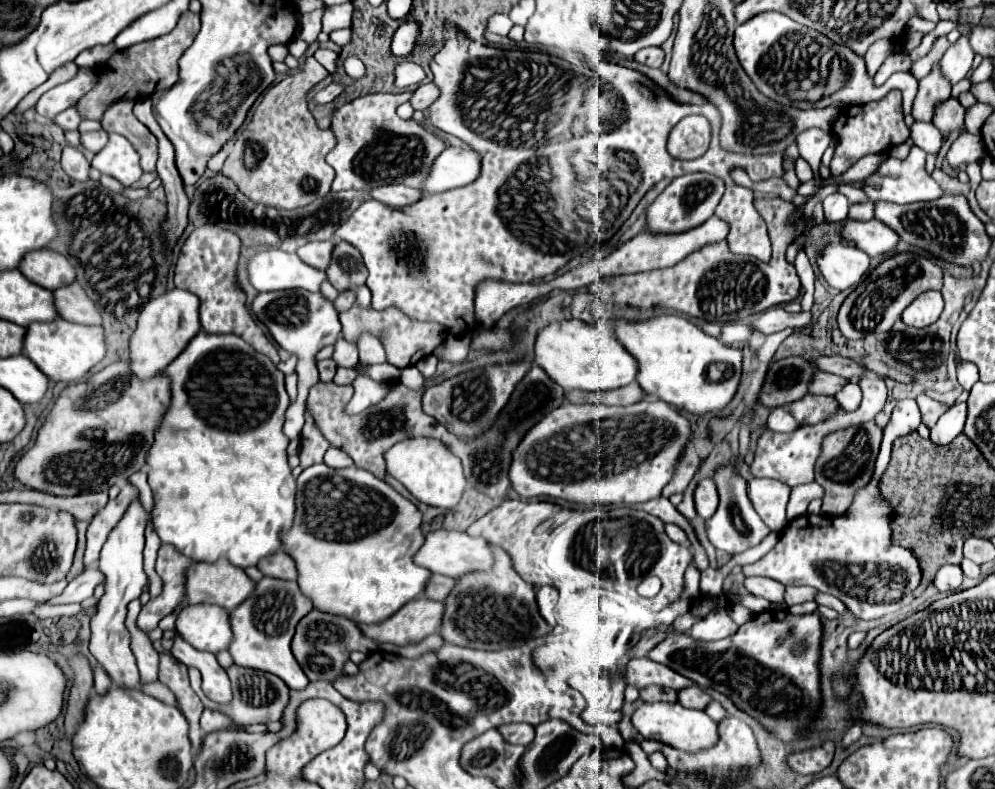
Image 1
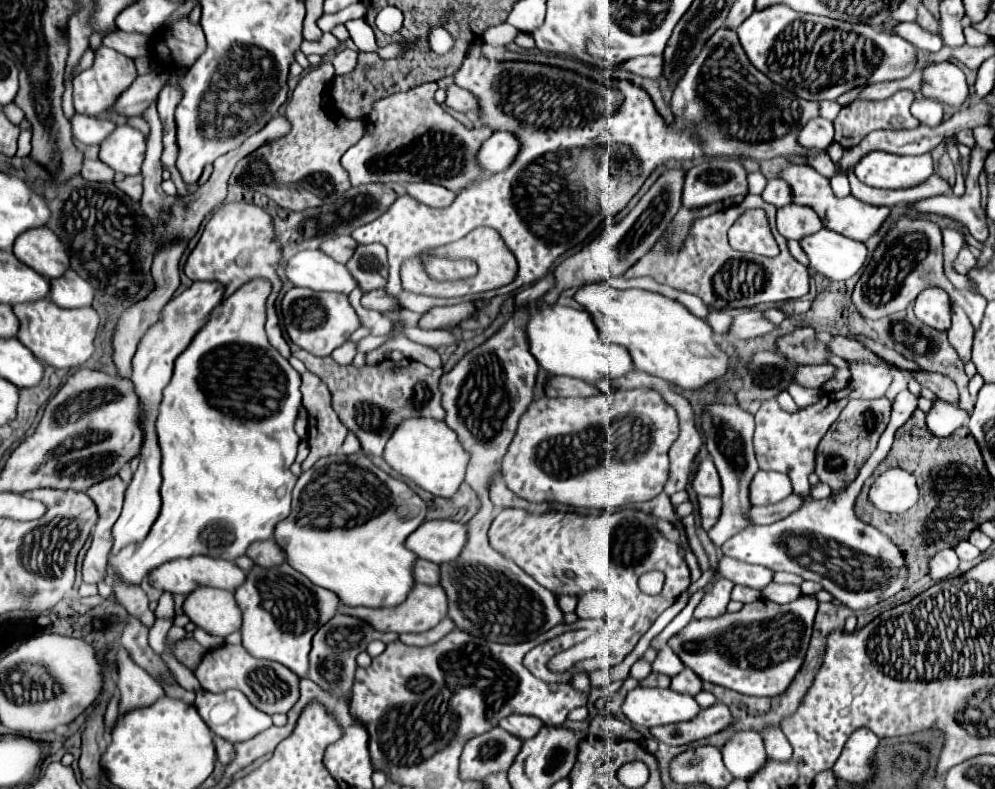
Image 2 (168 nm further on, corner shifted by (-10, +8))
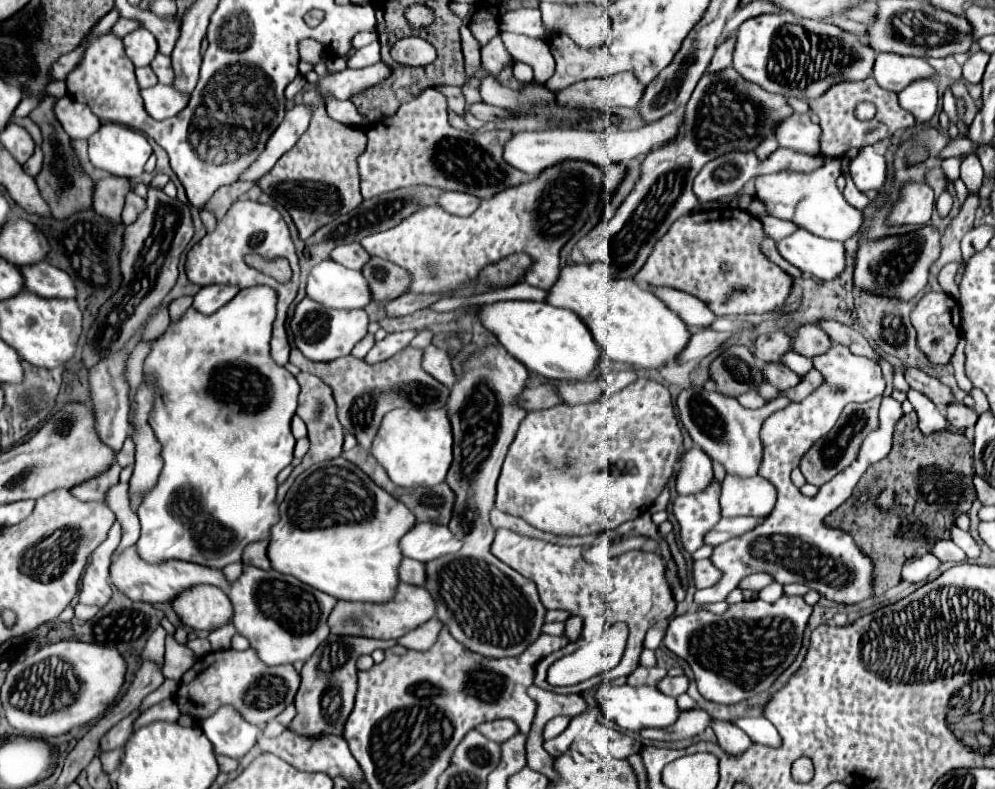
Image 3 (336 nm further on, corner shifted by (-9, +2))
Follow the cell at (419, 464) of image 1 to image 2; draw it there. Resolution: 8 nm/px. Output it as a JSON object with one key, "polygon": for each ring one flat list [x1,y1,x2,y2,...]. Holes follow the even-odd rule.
{"polygon":[[406,418,390,436,384,448,384,460,390,468,394,468,398,474,412,480,426,492,450,498,464,482,468,454,466,450,462,450,458,436,446,426,446,422,434,418]]}

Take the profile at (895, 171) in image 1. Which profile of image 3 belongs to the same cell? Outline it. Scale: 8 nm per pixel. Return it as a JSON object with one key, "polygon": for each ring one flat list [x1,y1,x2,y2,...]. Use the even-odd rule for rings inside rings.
{"polygon":[[865,146,849,164,851,178,861,192,881,190,887,180,887,162,885,156,875,152,873,146]]}

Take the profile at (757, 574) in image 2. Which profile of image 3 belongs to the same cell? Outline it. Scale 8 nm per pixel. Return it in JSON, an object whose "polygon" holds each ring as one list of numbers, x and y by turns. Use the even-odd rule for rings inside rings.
{"polygon":[[697,560,693,566,693,578,697,588,709,588,721,580,721,570,713,568,711,560]]}

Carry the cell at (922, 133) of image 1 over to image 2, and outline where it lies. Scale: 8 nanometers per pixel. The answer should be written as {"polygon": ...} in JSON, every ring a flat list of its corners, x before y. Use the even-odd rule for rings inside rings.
{"polygon":[[932,98,914,100,914,104,910,106,910,112,926,126,938,126,942,122,942,104]]}

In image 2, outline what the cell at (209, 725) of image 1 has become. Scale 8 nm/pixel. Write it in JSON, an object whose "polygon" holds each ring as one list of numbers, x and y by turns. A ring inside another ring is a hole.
{"polygon":[[226,690,222,694,202,694,200,692,198,702,194,706,200,712,202,720,208,724,208,728,216,736,220,736,232,744,250,740,256,734,260,734,272,726,272,718,268,714,262,714,260,710,254,710,254,706,250,706,250,702,246,702,244,694,240,694,238,690]]}

